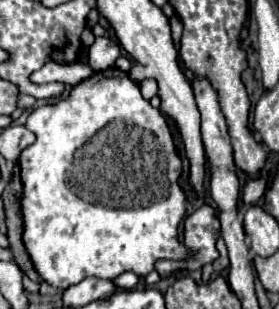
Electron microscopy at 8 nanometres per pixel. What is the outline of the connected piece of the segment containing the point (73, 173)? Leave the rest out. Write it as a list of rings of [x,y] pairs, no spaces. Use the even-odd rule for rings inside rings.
[[[116,66],[96,72],[74,86],[58,104],[36,108],[28,116],[26,128],[36,134],[36,142],[24,148],[18,160],[24,186],[24,244],[36,272],[48,284],[66,290],[88,276],[114,280],[126,270],[146,276],[158,260],[184,260],[188,256],[186,246],[178,242],[178,224],[186,214],[188,198],[180,186],[182,160],[168,118],[142,98],[138,82],[126,72]]]

